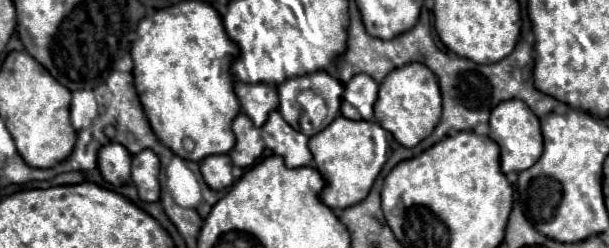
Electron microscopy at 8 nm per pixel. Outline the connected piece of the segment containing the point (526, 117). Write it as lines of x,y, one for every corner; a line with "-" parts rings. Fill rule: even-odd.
505,100
493,108
489,118
489,138
499,144
501,170
505,174
527,170
531,164
535,164
535,160
539,160
543,152
543,136
541,136
539,118
521,100

